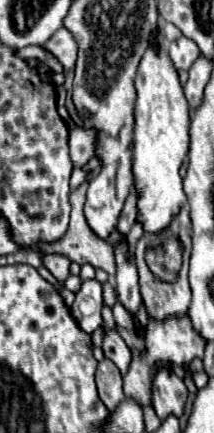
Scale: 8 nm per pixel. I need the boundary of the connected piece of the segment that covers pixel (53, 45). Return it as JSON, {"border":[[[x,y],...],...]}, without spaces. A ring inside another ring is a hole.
{"border":[[[65,27],[55,31],[55,35],[51,35],[51,39],[47,39],[47,43],[43,43],[41,47],[45,51],[53,53],[55,59],[63,65],[65,71],[73,69],[73,63],[77,59],[77,43],[75,43],[73,35]]]}

